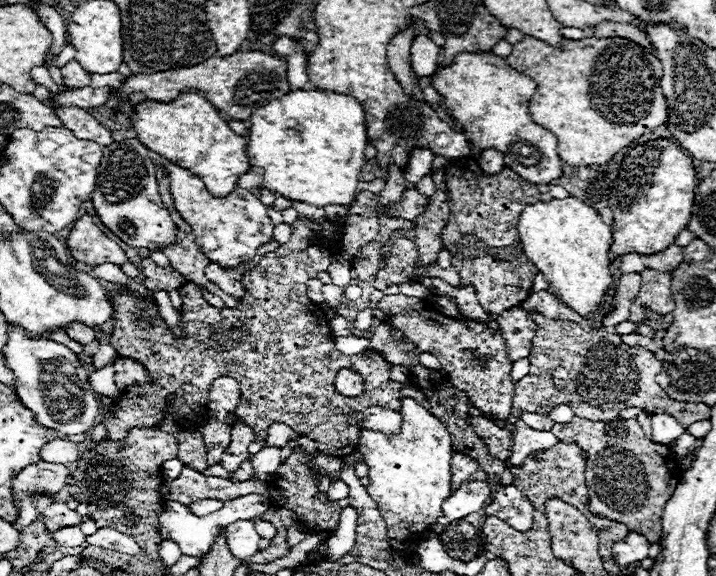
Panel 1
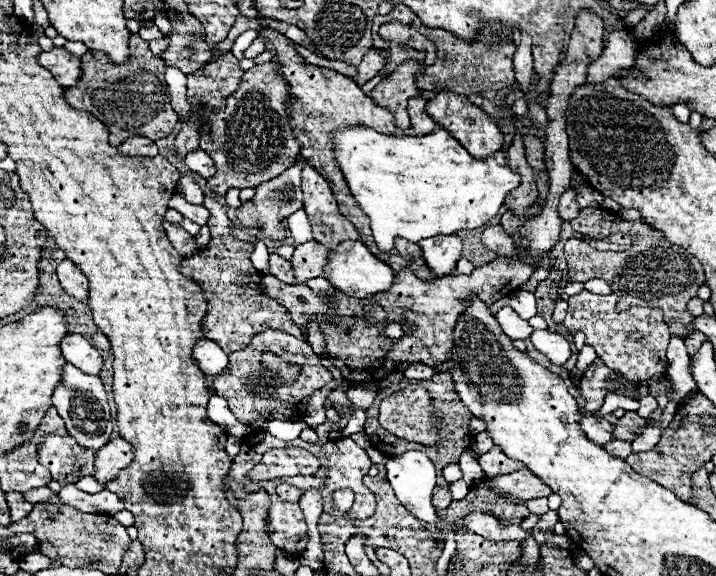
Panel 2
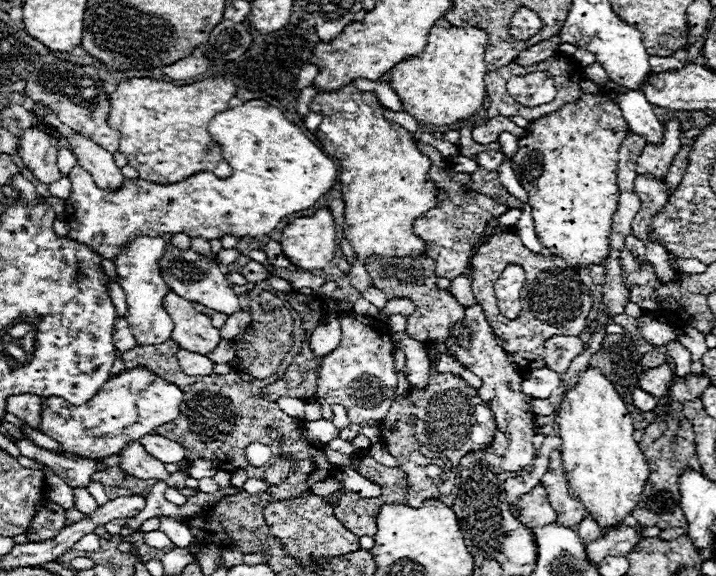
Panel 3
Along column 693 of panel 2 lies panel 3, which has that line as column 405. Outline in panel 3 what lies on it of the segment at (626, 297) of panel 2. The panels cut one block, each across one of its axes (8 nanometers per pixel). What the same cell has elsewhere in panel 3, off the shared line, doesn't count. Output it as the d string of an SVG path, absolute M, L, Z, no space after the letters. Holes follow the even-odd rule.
M428 254L366 258L366 270L372 278L372 286L380 288L388 298L408 298L416 306L416 310L406 316L406 334L418 342L444 342L454 322L464 318L464 306L460 306L448 290L440 290L436 286L438 276L434 276L434 268L436 262Z

